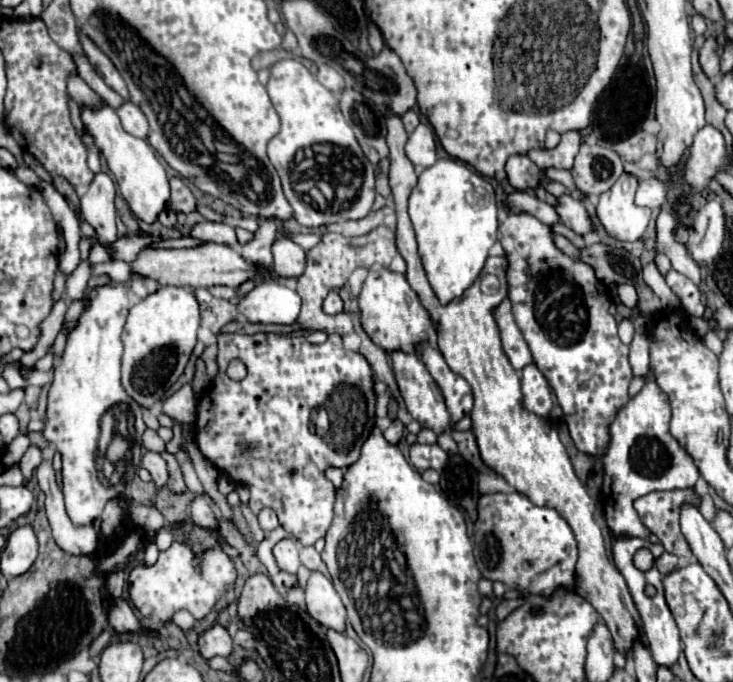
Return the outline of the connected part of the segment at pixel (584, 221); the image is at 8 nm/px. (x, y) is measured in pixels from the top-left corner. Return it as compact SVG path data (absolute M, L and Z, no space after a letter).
M562 195L562 197L558 197L556 211L558 211L562 223L566 227L570 227L572 231L576 231L580 235L594 231L592 219L590 219L586 207L582 205L582 201L574 201L570 195Z

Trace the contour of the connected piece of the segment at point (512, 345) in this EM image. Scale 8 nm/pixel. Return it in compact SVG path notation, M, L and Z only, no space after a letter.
M506 299L496 309L496 323L500 327L500 335L502 335L502 343L504 343L504 353L508 355L512 367L516 371L522 371L526 365L532 363L532 353L530 353L530 349L528 349L520 329L516 327L516 323L512 319L510 303Z

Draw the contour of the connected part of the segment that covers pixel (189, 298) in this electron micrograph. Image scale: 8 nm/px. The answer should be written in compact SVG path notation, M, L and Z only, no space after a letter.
M158 287L158 291L132 307L122 331L122 383L132 399L142 407L150 407L164 397L190 359L198 327L200 309L190 287Z

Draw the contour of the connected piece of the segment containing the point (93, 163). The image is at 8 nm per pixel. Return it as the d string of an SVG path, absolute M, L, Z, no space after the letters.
M84 133L84 143L88 147L88 167L92 173L100 173L100 153L96 151L94 143L92 143L92 137Z

